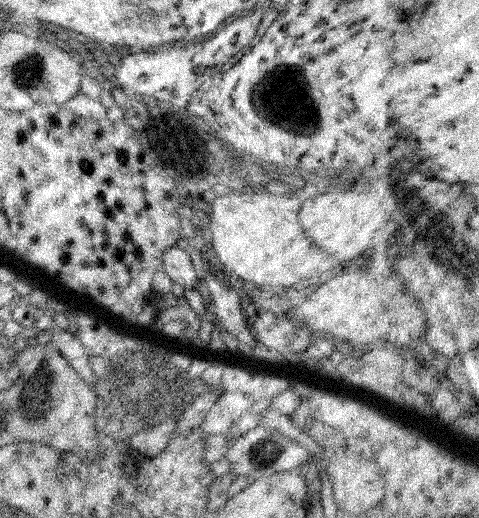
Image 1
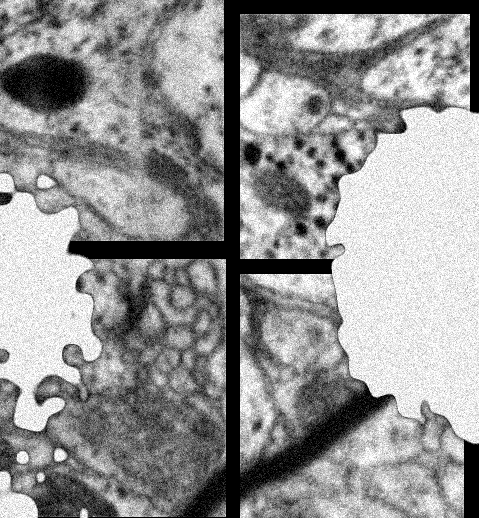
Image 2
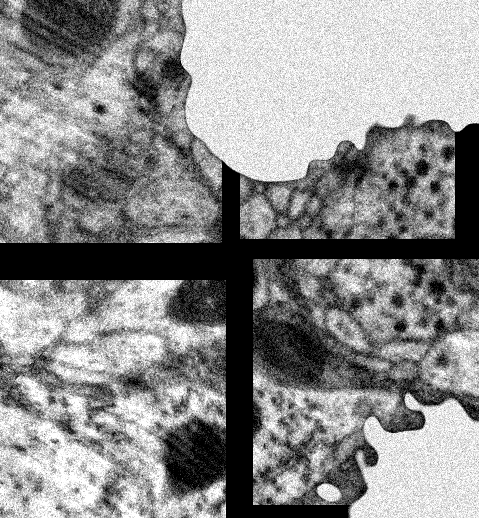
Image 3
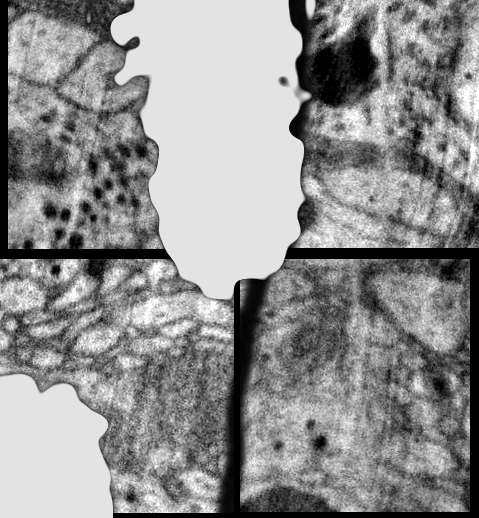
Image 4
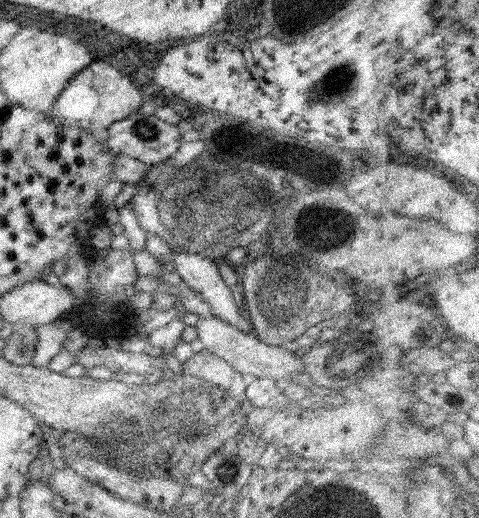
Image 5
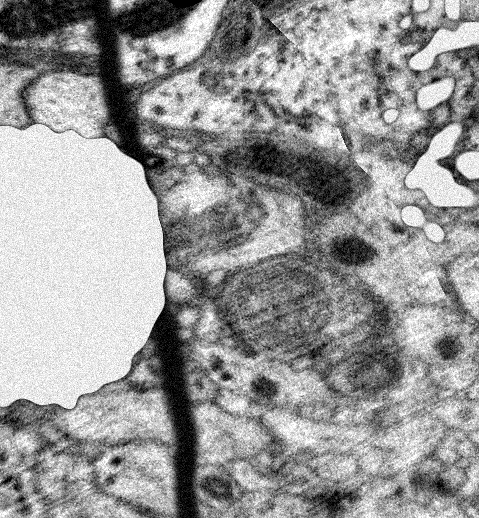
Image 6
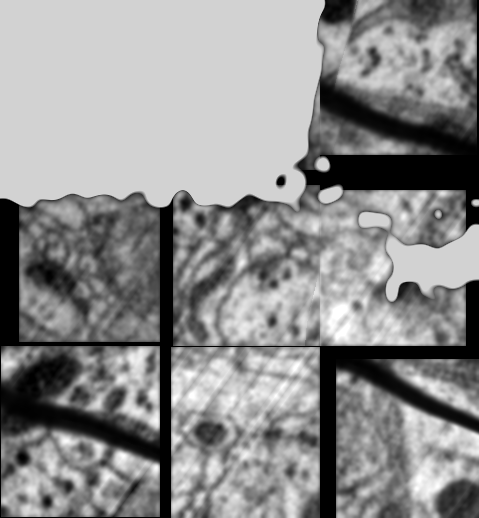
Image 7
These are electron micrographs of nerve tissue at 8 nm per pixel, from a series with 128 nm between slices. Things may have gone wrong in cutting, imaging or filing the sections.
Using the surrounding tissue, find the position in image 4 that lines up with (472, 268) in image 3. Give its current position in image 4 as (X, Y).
(65, 159)

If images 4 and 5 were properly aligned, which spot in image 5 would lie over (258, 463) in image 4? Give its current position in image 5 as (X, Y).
(303, 458)

